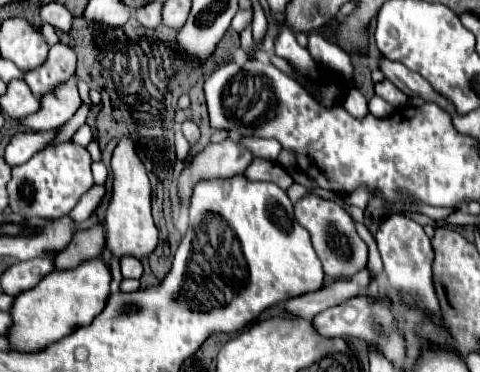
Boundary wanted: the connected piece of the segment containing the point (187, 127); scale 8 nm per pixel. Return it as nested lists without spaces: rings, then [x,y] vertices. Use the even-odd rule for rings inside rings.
[[[183,121],[183,123],[181,123],[181,131],[183,131],[183,135],[185,135],[185,139],[187,139],[189,143],[197,143],[199,137],[201,137],[199,127],[197,127],[193,121]]]

